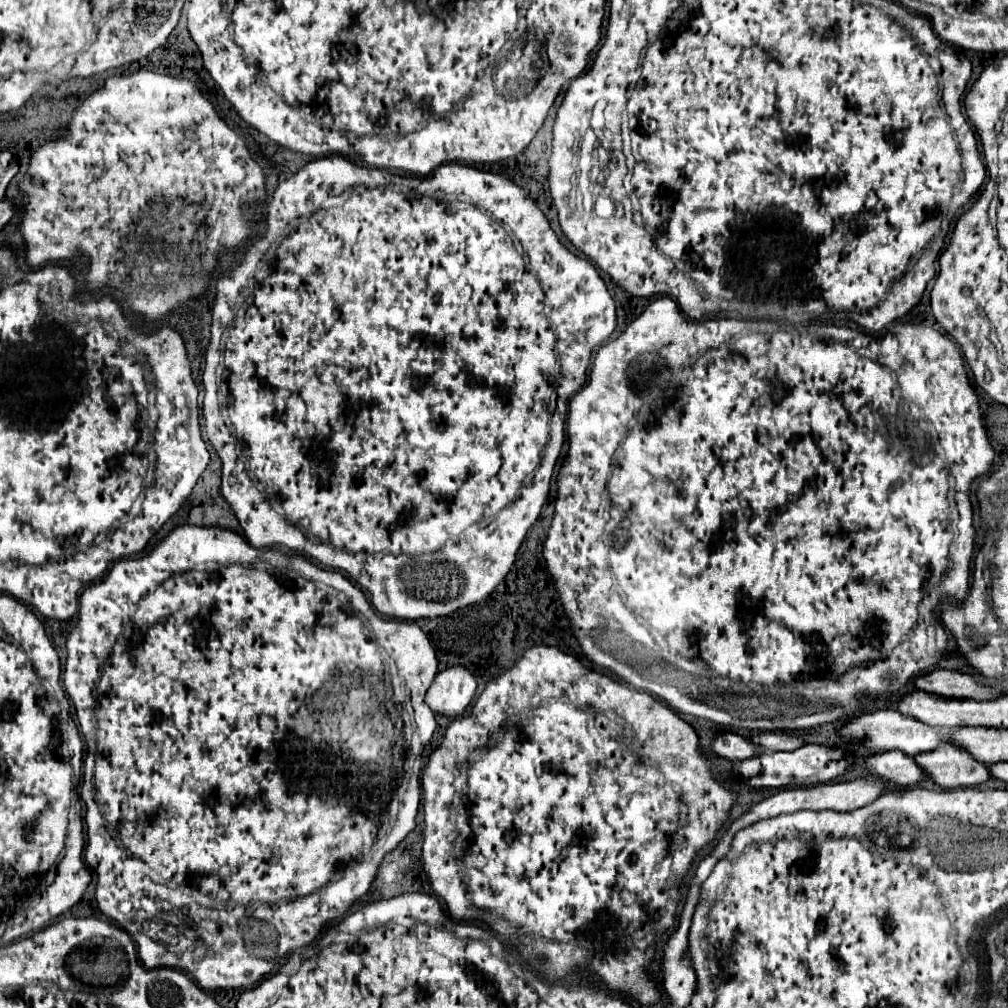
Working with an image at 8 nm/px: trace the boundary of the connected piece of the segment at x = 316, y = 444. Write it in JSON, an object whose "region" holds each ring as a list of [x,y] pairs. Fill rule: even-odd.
{"region":[[[324,156],[324,158],[318,158],[310,164],[306,164],[296,176],[282,182],[274,190],[272,198],[266,202],[266,214],[268,214],[266,236],[258,238],[246,250],[242,262],[236,268],[224,270],[216,282],[218,296],[216,296],[216,304],[212,310],[212,342],[208,346],[208,354],[205,355],[205,368],[202,376],[205,396],[201,409],[208,438],[214,444],[214,448],[222,460],[222,496],[230,502],[240,526],[244,528],[244,532],[254,548],[284,546],[294,554],[306,554],[306,558],[318,566],[334,568],[334,570],[348,574],[358,586],[368,590],[372,606],[384,617],[398,618],[398,620],[438,618],[438,616],[452,614],[458,608],[464,608],[464,606],[484,600],[496,588],[496,584],[506,576],[510,566],[514,564],[516,552],[518,552],[528,528],[538,520],[540,510],[548,500],[552,472],[554,472],[554,466],[556,466],[562,446],[564,446],[564,420],[568,416],[568,400],[586,382],[586,370],[588,370],[588,360],[590,360],[592,350],[596,346],[600,346],[616,328],[616,304],[614,304],[612,296],[608,294],[604,280],[600,278],[598,270],[586,258],[572,254],[564,244],[560,244],[560,240],[552,232],[546,216],[542,214],[542,210],[536,206],[536,202],[530,198],[530,194],[526,190],[516,186],[506,176],[500,176],[500,174],[494,176],[490,172],[476,170],[472,166],[462,166],[462,164],[446,164],[446,166],[438,168],[430,178],[402,178],[402,176],[388,174],[386,170],[358,166],[342,156]],[[226,296],[236,296],[236,302],[232,304],[234,320],[226,330],[226,348],[224,348],[224,326],[226,326],[224,324],[224,314],[226,314],[224,302],[226,302]],[[438,554],[440,554],[440,564],[428,564]]]}

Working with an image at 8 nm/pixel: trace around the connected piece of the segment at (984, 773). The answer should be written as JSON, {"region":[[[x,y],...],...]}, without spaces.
{"region":[[[948,742],[938,744],[932,752],[916,754],[914,762],[940,788],[978,786],[990,780],[990,770],[986,770],[986,764],[974,762],[970,754],[950,746]]]}

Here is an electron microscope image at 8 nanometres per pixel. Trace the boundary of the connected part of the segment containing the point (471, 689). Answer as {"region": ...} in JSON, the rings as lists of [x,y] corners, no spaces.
{"region":[[[464,666],[438,672],[426,692],[426,704],[434,714],[458,718],[476,694],[476,680]]]}

